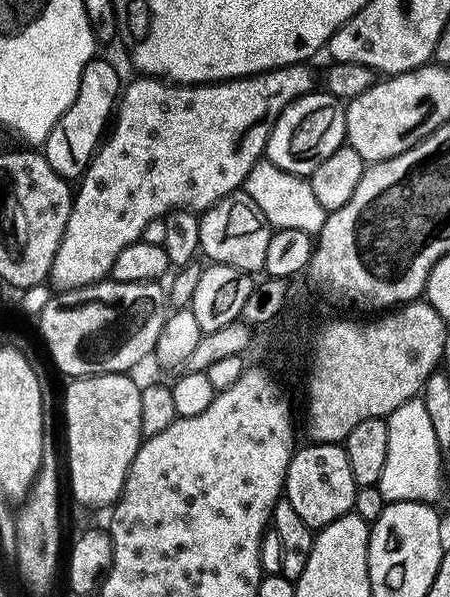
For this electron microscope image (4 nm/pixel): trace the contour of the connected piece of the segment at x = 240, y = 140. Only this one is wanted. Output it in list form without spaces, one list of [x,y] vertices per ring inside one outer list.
[[[307,62],[290,64],[259,72],[256,76],[222,80],[219,84],[172,84],[154,76],[140,75],[128,88],[126,85],[109,131],[78,181],[69,222],[53,258],[50,283],[56,289],[70,290],[106,280],[117,254],[125,250],[125,246],[136,244],[149,222],[175,209],[195,210],[198,204],[216,204],[230,192],[240,191],[248,174],[260,161],[261,150],[267,146],[267,136],[285,106],[306,92],[316,91],[317,72],[315,76],[311,66]]]

